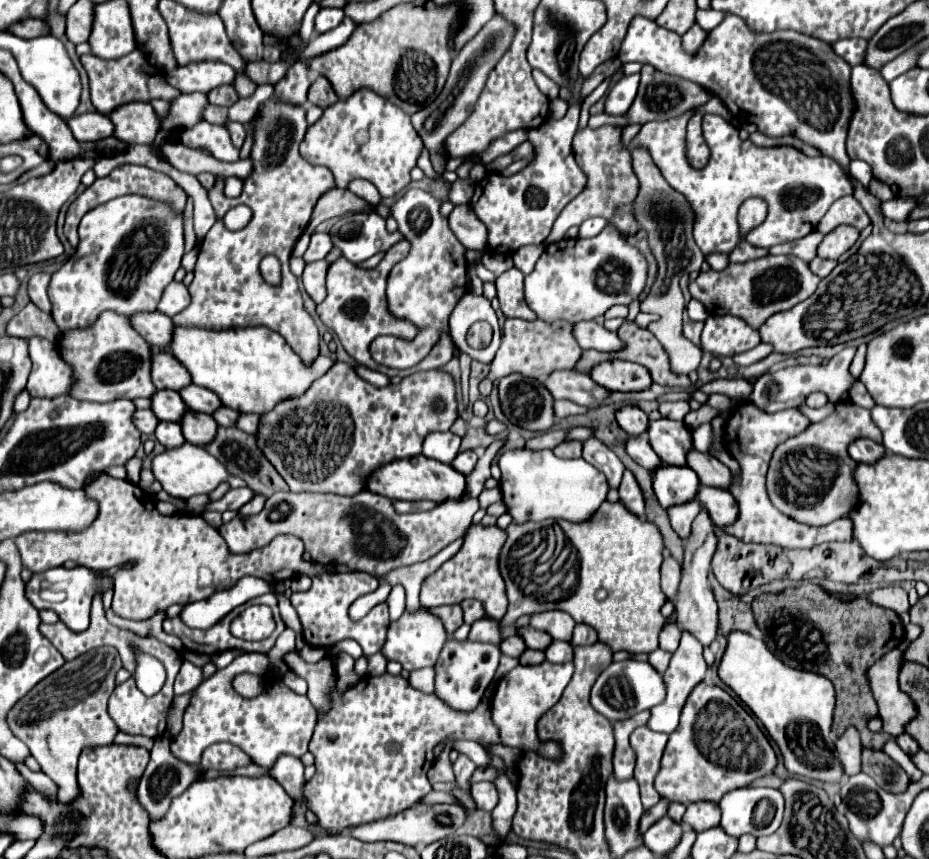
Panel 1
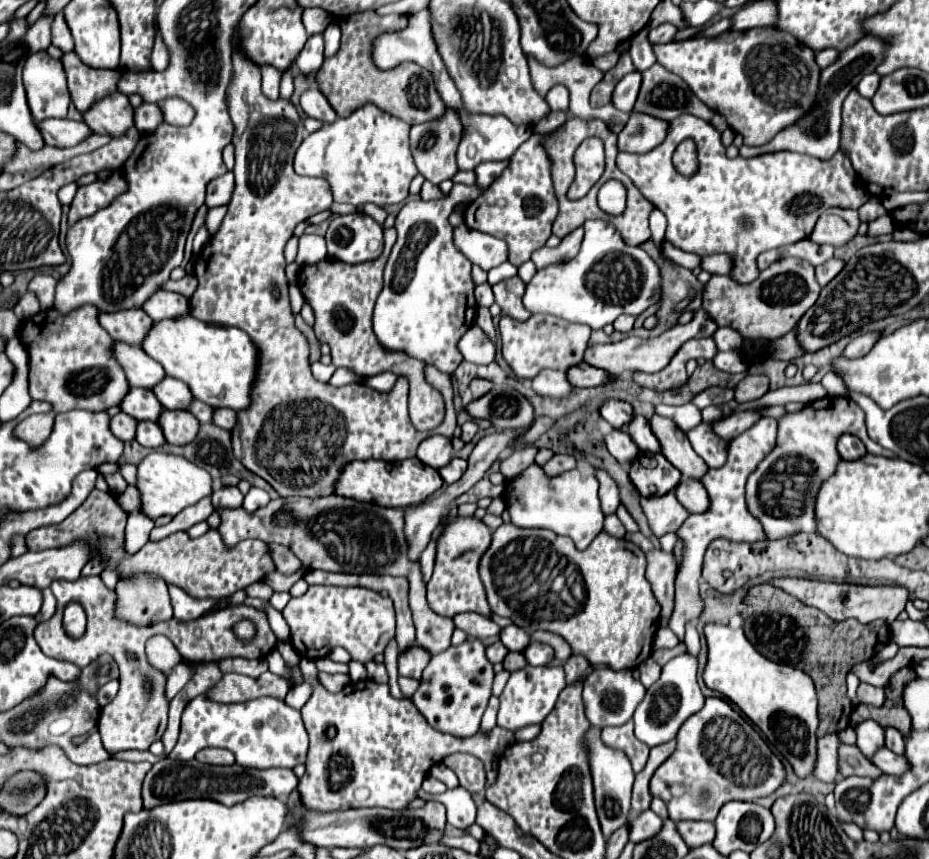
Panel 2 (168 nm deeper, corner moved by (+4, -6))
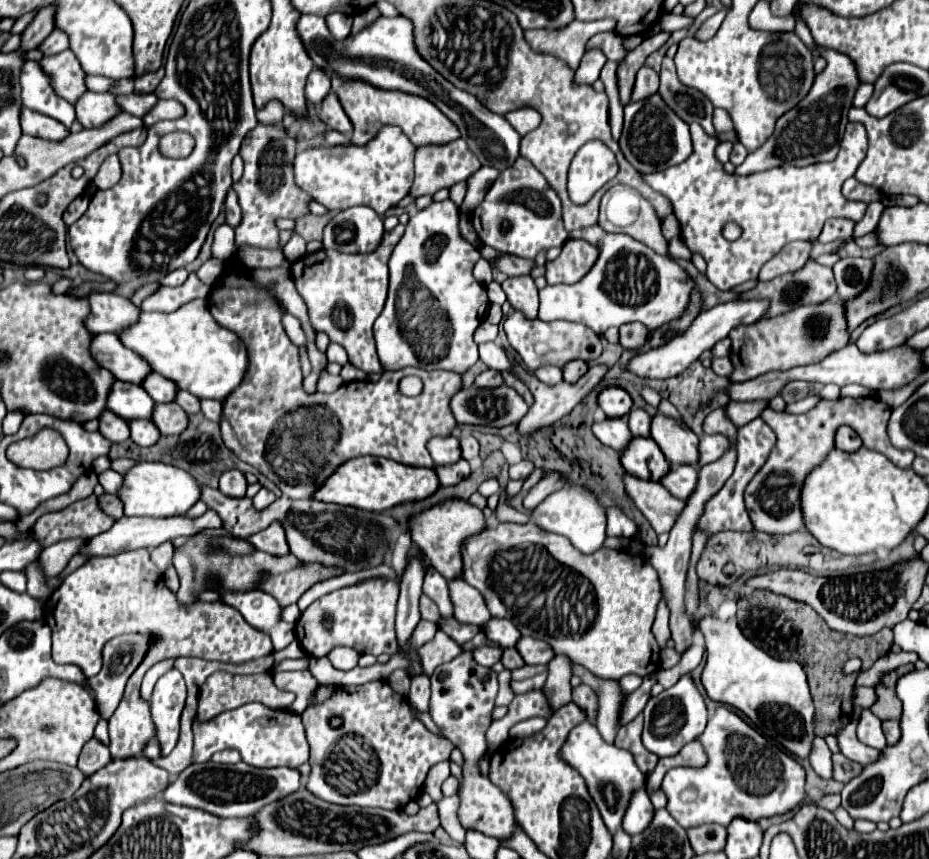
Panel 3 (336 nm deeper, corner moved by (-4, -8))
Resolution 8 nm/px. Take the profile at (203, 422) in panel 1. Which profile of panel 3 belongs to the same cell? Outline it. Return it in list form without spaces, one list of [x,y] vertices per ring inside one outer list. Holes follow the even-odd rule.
[[[158,404],[152,414],[152,422],[164,436],[182,434],[188,428],[188,414],[178,404]]]

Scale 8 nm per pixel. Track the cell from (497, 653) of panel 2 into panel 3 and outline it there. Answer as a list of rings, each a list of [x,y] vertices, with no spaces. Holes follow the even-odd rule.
[[[480,646],[474,650],[476,662],[480,662],[482,666],[494,666],[496,662],[500,662],[502,658],[502,648],[500,646]]]

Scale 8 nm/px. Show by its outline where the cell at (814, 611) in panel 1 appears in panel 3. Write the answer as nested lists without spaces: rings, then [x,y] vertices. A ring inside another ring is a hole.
[[[754,590],[738,600],[738,624],[748,640],[752,640],[766,654],[782,660],[800,660],[808,674],[814,706],[816,706],[816,734],[828,736],[842,730],[852,716],[852,690],[856,674],[844,674],[844,662],[850,658],[862,660],[862,670],[870,668],[892,646],[892,630],[882,628],[878,634],[864,638],[846,638],[826,626],[826,622],[808,604],[792,600],[770,590]]]

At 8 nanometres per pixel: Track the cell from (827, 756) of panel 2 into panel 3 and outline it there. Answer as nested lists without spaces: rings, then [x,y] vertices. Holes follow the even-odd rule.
[[[824,738],[814,740],[808,760],[810,760],[810,766],[814,768],[814,772],[820,778],[824,778],[824,780],[832,778],[832,752],[830,752],[830,748],[828,748]]]

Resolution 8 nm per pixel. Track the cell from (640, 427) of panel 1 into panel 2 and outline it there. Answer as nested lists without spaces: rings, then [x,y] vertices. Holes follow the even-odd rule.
[[[606,400],[600,404],[600,416],[610,422],[614,428],[626,428],[626,424],[632,420],[634,412],[628,402],[622,400]]]

